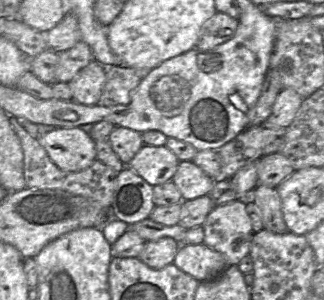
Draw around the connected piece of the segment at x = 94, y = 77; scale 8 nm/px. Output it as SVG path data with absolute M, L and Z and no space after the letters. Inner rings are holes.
M96 60L91 61L68 83L72 100L83 105L97 105L105 83L104 66Z

